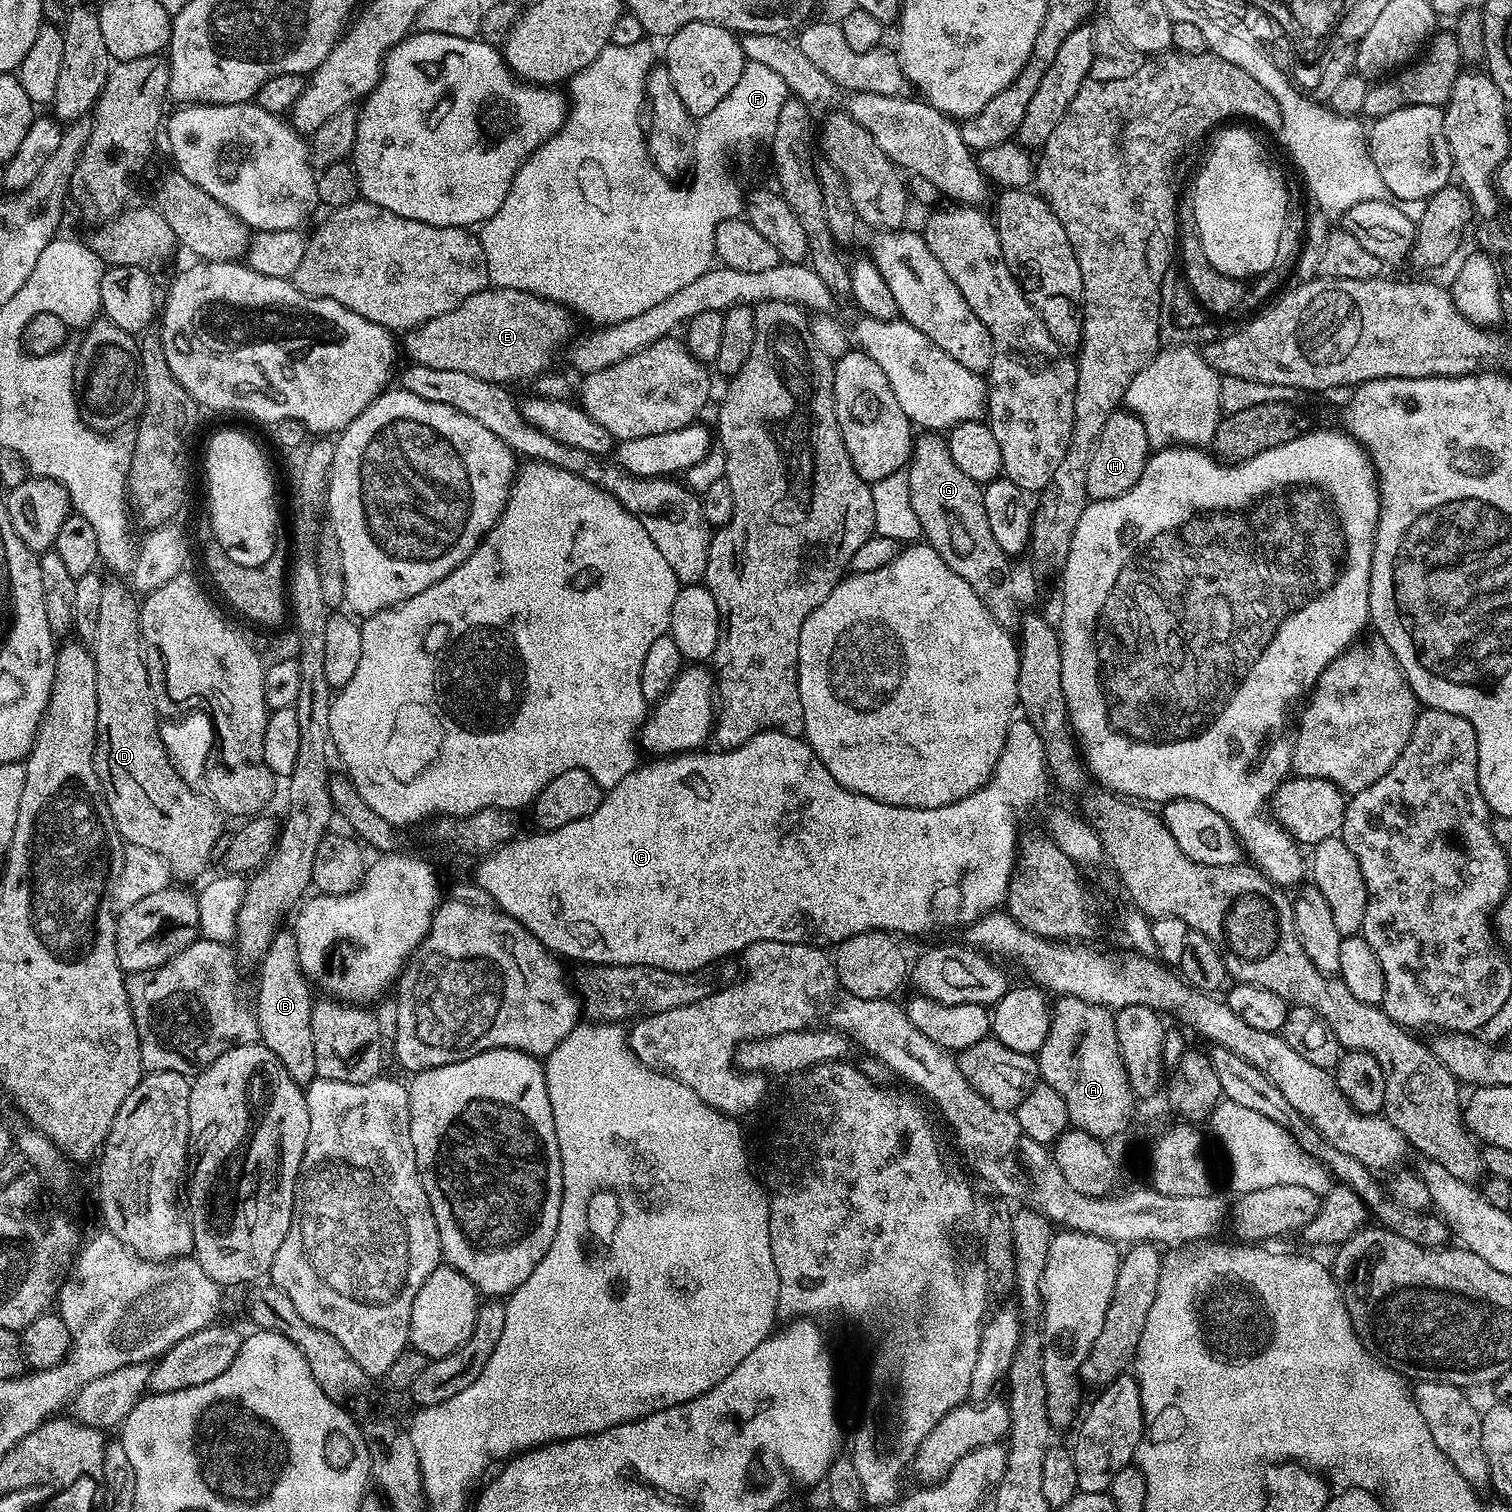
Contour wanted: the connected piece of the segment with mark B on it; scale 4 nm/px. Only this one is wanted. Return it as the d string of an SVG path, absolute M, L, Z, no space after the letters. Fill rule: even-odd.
M277 930L259 960L260 977L256 980L256 996L254 992L254 1007L260 1031L259 1043L268 1047L274 1058L282 1062L286 1074L290 1074L296 1084L307 1086L311 1080L317 1079L314 1066L314 1030L310 1030L314 995L312 996L313 985L300 965L295 931Z

